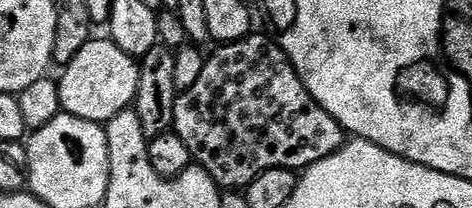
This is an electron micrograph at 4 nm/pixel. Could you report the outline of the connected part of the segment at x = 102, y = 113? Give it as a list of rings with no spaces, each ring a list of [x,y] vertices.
[[[92,39],[80,47],[76,59],[69,61],[61,73],[62,77],[57,78],[60,103],[73,117],[105,123],[134,104],[138,90],[138,61],[120,51],[112,40]]]

